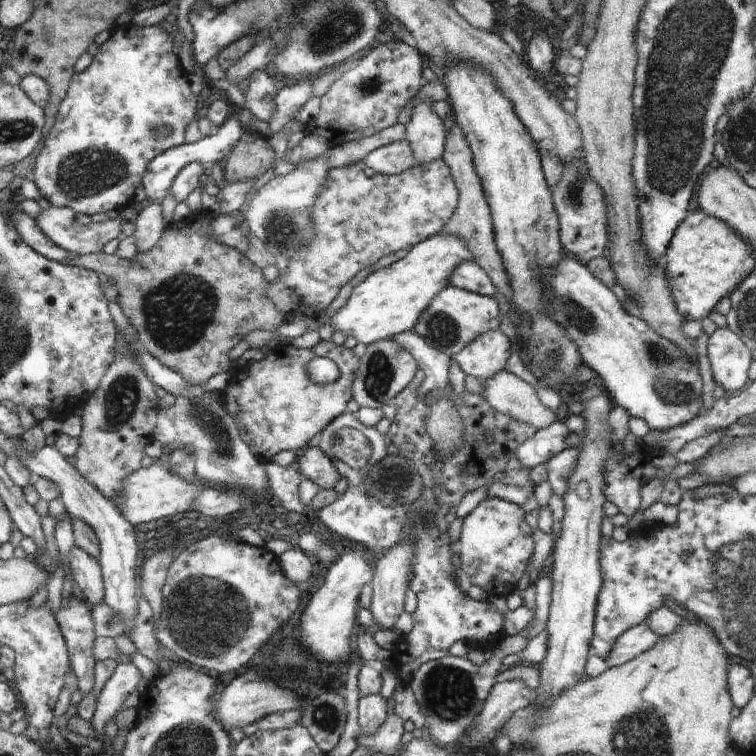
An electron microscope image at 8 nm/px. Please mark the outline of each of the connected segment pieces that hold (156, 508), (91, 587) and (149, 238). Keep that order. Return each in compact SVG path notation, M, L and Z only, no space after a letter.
M163 461L152 463L151 466L142 467L136 472L129 474L121 486L121 494L115 499L118 510L124 518L136 526L146 524L158 518L168 518L182 512L191 515L193 500L204 490L202 486L186 482L178 475L172 474Z
M74 545L66 558L73 580L82 590L84 601L90 608L104 603L105 586L103 572L96 558Z
M158 203L146 206L142 212L137 214L135 231L133 232L136 237L137 254L145 253L154 248L158 244L165 227L163 210Z

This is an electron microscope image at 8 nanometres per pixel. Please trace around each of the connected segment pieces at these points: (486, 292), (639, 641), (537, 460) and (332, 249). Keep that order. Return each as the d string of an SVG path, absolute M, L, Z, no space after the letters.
M474 261L463 262L456 270L453 270L449 284L490 298L498 294L498 289L486 271Z
M644 623L630 627L616 638L610 652L605 656L606 664L610 667L620 666L642 651L648 650L659 635L651 631Z
M555 420L546 428L537 430L532 438L523 442L515 450L517 459L529 469L547 463L551 456L562 452L566 447L566 437L572 433L564 423Z
M442 157L429 163L414 165L397 175L376 173L372 177L366 177L362 164L330 169L312 209L311 219L315 228L313 241L295 252L276 284L269 283L269 299L287 317L297 314L314 316L326 310L340 288L346 286L360 270L372 266L389 254L408 249L424 239L442 233L456 210L458 199L459 192L451 170Z

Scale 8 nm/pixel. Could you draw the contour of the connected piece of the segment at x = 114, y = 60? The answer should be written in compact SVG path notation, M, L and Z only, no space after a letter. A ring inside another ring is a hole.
M129 22L125 25L116 27L111 33L110 38L99 46L98 53L93 57L91 64L83 71L72 75L66 96L58 105L54 124L50 129L50 133L44 140L44 147L38 154L36 165L32 172L32 180L40 190L42 197L49 200L54 207L66 207L79 213L92 216L97 212L108 212L108 210L122 210L134 200L136 188L140 186L143 174L148 168L150 161L164 151L177 147L186 143L184 132L186 127L196 117L196 95L190 89L188 72L182 67L179 58L174 54L173 34L169 34L162 30L158 24L151 27L139 27ZM167 127L167 133L161 135L159 129Z

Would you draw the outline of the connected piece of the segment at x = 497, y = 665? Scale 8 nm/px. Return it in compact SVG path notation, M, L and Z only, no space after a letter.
M525 630L516 636L505 636L492 648L492 657L484 664L476 666L464 657L448 654L441 659L428 661L412 675L409 687L415 694L420 712L425 718L425 726L432 741L441 747L450 748L466 734L475 718L480 714L482 705L496 684L495 676L502 671L502 659L509 654L518 654L528 642Z

